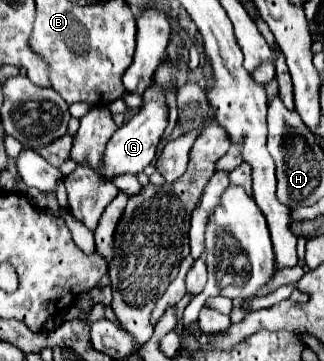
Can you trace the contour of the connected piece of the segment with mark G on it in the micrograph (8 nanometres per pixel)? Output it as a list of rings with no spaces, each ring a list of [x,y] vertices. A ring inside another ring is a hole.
[[[168,59],[164,65],[160,65],[160,69],[156,73],[156,85],[146,89],[146,93],[142,95],[144,105],[140,107],[140,111],[128,123],[124,123],[120,129],[116,129],[116,133],[110,137],[104,157],[102,157],[102,169],[96,171],[102,181],[114,181],[116,177],[120,177],[124,173],[140,175],[144,171],[144,167],[152,163],[160,137],[168,125],[168,105],[164,99],[162,85],[166,85],[168,81],[176,81],[176,73],[178,73],[178,67],[174,65],[172,59]]]

